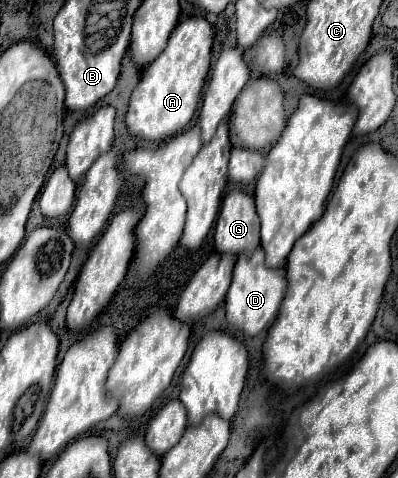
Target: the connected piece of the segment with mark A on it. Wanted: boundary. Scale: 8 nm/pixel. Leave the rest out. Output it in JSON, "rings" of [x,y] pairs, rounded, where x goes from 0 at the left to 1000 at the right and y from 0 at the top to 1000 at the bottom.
{"rings":[[[472,36],[442,52],[417,103],[362,144],[352,174],[332,190],[317,236],[317,266],[332,282],[367,295],[412,295],[447,282],[482,253],[528,144],[533,77],[538,61],[513,36]]]}

